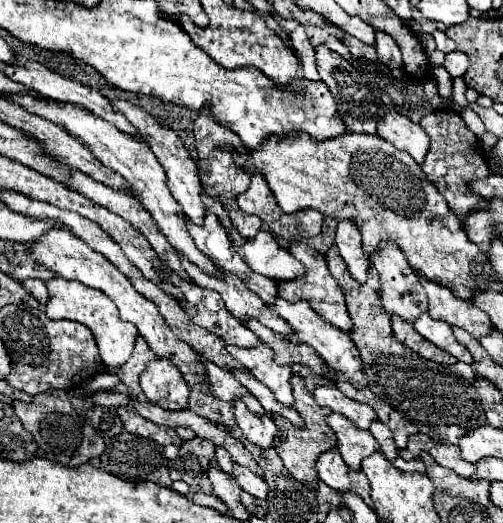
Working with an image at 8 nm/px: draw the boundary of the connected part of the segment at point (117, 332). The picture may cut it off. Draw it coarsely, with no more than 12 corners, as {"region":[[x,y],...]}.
{"region":[[61,276],[45,284],[49,320],[81,322],[111,370],[129,360],[137,328],[103,292]]}

